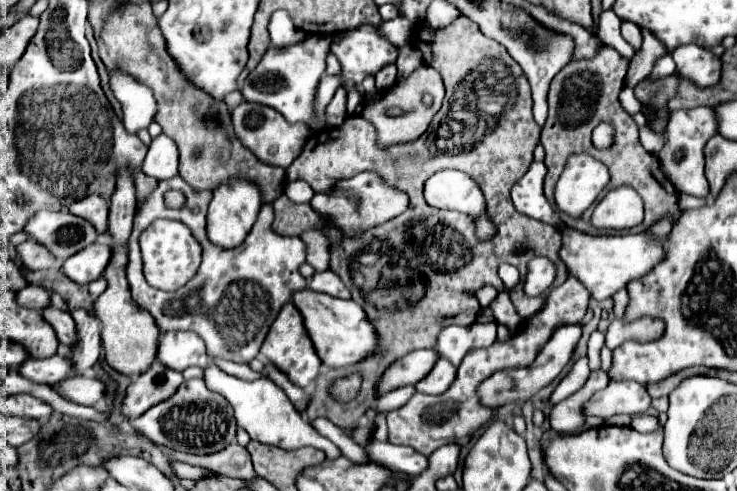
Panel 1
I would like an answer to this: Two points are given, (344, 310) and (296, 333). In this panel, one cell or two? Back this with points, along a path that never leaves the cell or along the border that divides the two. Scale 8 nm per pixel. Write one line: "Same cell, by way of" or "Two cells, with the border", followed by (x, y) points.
Two cells, with the border (292, 300), (303, 317), (307, 334), (309, 334), (324, 367)

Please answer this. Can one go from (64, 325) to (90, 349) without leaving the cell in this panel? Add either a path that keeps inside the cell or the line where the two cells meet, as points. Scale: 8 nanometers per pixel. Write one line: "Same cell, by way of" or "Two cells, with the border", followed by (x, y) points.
Two cells, with the border (67, 350), (69, 348), (73, 348), (73, 346), (77, 344), (77, 325), (74, 321), (74, 318), (72, 317), (71, 312)

